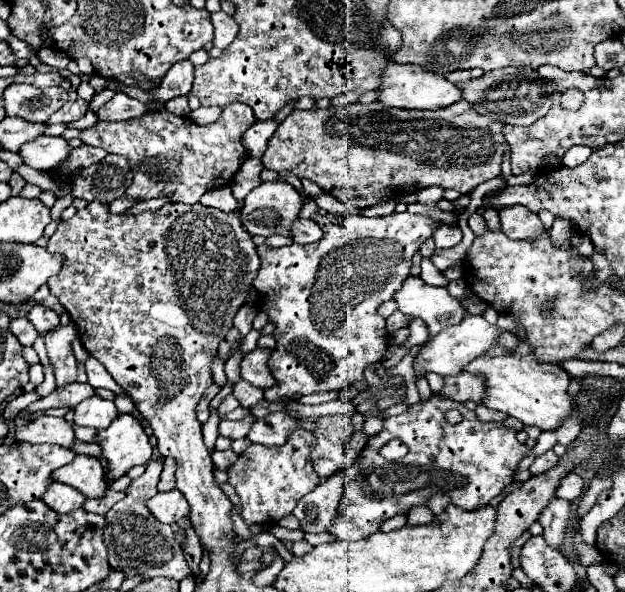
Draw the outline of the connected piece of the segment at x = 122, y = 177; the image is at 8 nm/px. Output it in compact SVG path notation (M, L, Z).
M107 155L101 163L95 163L77 175L71 193L73 197L81 197L85 201L99 199L109 205L125 195L131 181L133 173L127 159L121 155Z

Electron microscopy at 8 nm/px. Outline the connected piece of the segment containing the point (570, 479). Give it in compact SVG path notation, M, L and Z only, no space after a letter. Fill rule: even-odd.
M569 473L557 485L555 495L561 497L561 499L567 499L567 501L573 501L573 499L577 499L581 495L581 491L583 491L583 479L577 473Z

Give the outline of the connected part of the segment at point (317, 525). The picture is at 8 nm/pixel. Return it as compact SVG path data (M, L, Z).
M341 469L333 473L329 479L325 479L321 485L317 485L309 495L305 495L297 503L293 515L301 521L303 531L309 533L327 531L327 527L333 523L333 515L337 515L343 485L345 485L345 471Z

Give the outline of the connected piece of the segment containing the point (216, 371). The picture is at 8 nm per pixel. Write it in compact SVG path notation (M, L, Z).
M217 353L215 359L213 359L213 363L211 363L211 371L213 371L213 379L220 387L222 387L227 381L224 365L225 361L223 361L223 359L219 357L219 353Z

